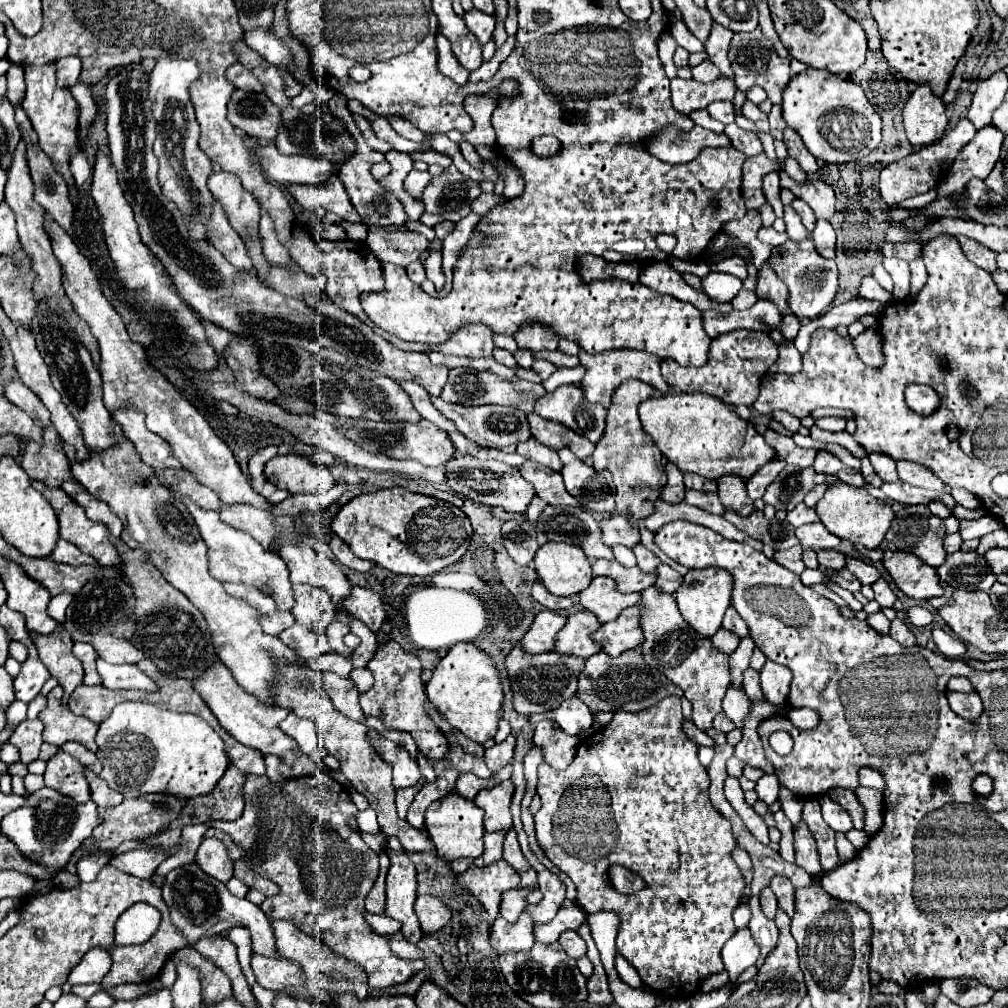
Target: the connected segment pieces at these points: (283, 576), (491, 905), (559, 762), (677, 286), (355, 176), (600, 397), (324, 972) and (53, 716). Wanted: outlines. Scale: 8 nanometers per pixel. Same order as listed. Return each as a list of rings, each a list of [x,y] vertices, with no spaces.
[[[154,468],[154,474],[156,474],[156,478],[162,482],[162,486],[166,486],[166,488],[170,490],[170,494],[172,494],[176,500],[180,500],[180,502],[188,508],[188,512],[192,514],[192,518],[194,518],[194,522],[196,522],[196,526],[198,526],[198,530],[200,530],[200,536],[202,536],[202,540],[204,540],[206,546],[208,546],[210,570],[212,570],[212,574],[214,574],[220,582],[244,582],[244,584],[252,584],[252,586],[256,586],[256,588],[262,588],[264,584],[270,584],[270,586],[272,586],[272,592],[274,592],[272,598],[274,598],[276,606],[278,606],[280,610],[292,610],[292,606],[294,606],[292,588],[290,588],[292,584],[290,584],[290,580],[288,580],[288,568],[286,568],[286,564],[284,564],[284,560],[282,560],[280,556],[276,556],[276,554],[264,550],[264,548],[262,548],[254,538],[250,538],[246,532],[236,530],[236,528],[232,528],[232,526],[224,524],[224,522],[220,520],[220,516],[218,516],[216,510],[204,510],[204,508],[196,506],[186,494],[182,494],[180,490],[176,490],[176,488],[172,488],[172,486],[168,484],[168,480],[166,480],[162,468]]]
[[[500,858],[488,866],[470,864],[468,870],[458,878],[458,882],[464,890],[474,894],[482,902],[488,912],[488,920],[492,922],[498,916],[502,894],[520,884],[520,874],[516,874],[516,870],[512,870],[512,866],[508,866],[508,862]]]
[[[542,720],[536,724],[532,744],[544,748],[544,758],[550,766],[564,770],[576,756],[580,738],[566,734],[556,720]]]
[[[666,262],[646,264],[640,272],[640,284],[650,288],[650,290],[656,290],[658,294],[670,294],[670,296],[676,296],[682,302],[690,302],[698,310],[708,310],[708,308],[716,308],[720,312],[730,312],[732,310],[730,304],[716,306],[714,302],[708,302],[708,294],[690,288],[682,280],[682,276],[676,270],[672,270]]]
[[[338,92],[338,94],[334,94],[332,100],[328,102],[328,108],[330,108],[330,112],[332,112],[336,118],[344,120],[346,128],[352,132],[352,136],[356,138],[356,144],[358,144],[358,154],[352,156],[348,162],[344,162],[342,168],[340,168],[340,178],[342,178],[342,182],[344,182],[344,186],[346,186],[346,192],[348,192],[348,196],[350,196],[350,202],[352,202],[352,206],[358,210],[358,214],[364,218],[364,222],[370,224],[370,226],[404,226],[404,224],[408,222],[408,214],[406,214],[402,202],[400,202],[394,194],[390,194],[390,192],[372,176],[372,172],[370,172],[370,168],[372,168],[374,164],[382,162],[384,156],[382,156],[380,152],[376,152],[376,150],[368,150],[368,148],[366,148],[366,140],[364,140],[364,136],[360,134],[360,130],[358,130],[354,118],[352,118],[352,112],[348,110],[346,102],[348,102],[348,98],[344,98],[344,94]]]
[[[630,348],[608,350],[608,352],[600,352],[600,354],[588,354],[586,350],[580,350],[578,358],[580,358],[580,364],[586,366],[586,376],[582,378],[580,388],[584,390],[584,394],[586,394],[586,398],[590,402],[598,402],[604,408],[608,408],[608,404],[610,404],[612,390],[616,386],[620,386],[628,378],[642,380],[642,382],[658,388],[662,394],[668,392],[668,384],[666,384],[666,380],[660,374],[660,358],[656,358],[654,354],[640,352],[640,350],[630,350]]]
[[[270,916],[270,924],[274,930],[274,938],[276,938],[276,954],[282,958],[292,958],[296,960],[302,968],[306,968],[308,978],[322,982],[322,988],[342,994],[342,992],[356,992],[356,996],[360,1000],[366,998],[368,992],[368,984],[366,984],[366,974],[364,970],[360,970],[360,966],[354,966],[352,962],[346,962],[344,958],[336,956],[334,952],[330,952],[328,948],[322,946],[322,942],[316,942],[314,936],[298,930],[292,922],[288,920],[278,920]]]
[[[56,686],[46,698],[48,698],[48,706],[38,714],[38,718],[44,724],[44,742],[54,744],[54,746],[62,746],[70,740],[80,742],[84,746],[88,746],[88,750],[96,752],[96,732],[98,726],[84,718],[84,716],[76,716],[70,708],[60,704],[62,698],[62,688]]]

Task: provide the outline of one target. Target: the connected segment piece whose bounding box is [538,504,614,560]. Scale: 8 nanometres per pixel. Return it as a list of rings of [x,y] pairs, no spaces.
[[[548,504],[538,516],[538,528],[544,534],[560,534],[560,542],[582,546],[590,560],[614,560],[612,548],[600,540],[598,522],[584,508]]]

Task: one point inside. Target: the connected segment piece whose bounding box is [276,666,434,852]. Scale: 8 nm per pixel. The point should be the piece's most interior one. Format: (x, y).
(347, 740)

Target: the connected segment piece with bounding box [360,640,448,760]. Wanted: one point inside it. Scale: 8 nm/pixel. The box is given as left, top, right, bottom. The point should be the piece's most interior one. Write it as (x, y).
(398, 695)

